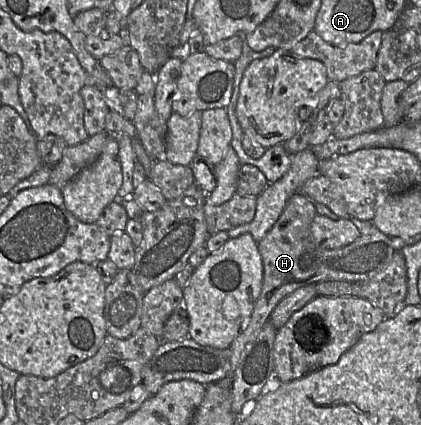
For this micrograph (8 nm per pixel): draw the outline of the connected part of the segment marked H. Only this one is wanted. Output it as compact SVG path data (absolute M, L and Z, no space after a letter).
M295 193L289 198L272 228L258 243L263 262L262 289L246 327L240 330L229 346L232 378L245 346L256 336L269 320L274 308L288 294L300 287L323 281L368 281L390 262L395 252L390 237L378 230L373 223L373 229L368 235L360 235L347 246L338 249L319 247L311 234L311 224L316 215L315 202L301 193Z

